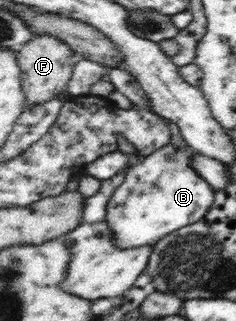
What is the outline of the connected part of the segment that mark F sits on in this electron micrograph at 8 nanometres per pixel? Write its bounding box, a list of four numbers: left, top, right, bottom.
[16,33,75,107]

